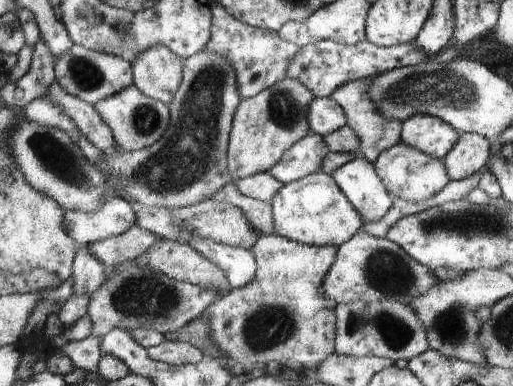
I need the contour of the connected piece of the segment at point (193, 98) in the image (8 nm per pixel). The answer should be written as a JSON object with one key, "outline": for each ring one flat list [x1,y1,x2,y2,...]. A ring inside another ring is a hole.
{"outline":[[204,48,199,54,183,60,183,82,176,92,174,101,169,105,171,122,163,137,146,149,126,152,117,145,116,149,105,152,106,167,102,167,100,171,104,173,107,180,108,198,114,198,116,191,122,191,122,198,129,202,132,201,132,203,138,203,138,205,144,205,144,207,182,209,208,201,222,187,226,187,228,183,234,183,242,195,271,203,283,186,283,183,272,173,262,172,236,179,234,175,231,175,229,169,228,150,231,131,234,127,236,111,239,110,242,101,236,71,234,71,230,59,218,55,212,49],[112,177,118,179,118,187,112,185,112,181,110,181]]}

